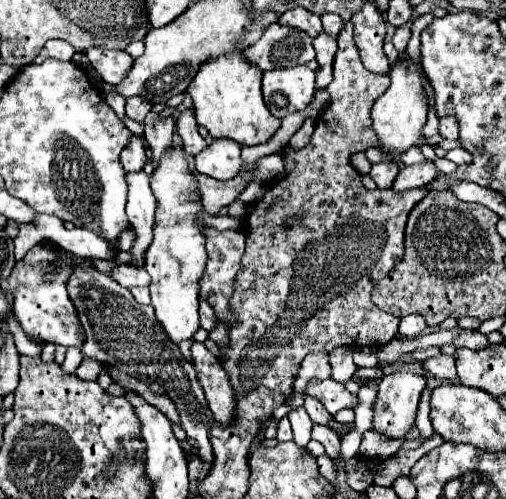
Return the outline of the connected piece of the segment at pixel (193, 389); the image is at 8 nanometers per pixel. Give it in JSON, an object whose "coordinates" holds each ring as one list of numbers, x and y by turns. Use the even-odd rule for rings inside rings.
{"coordinates":[[75,267,75,277,67,281,67,291,87,333,87,339,81,347,83,355,117,367,127,375,135,375,135,379,143,379,145,383,159,383,175,403,181,417,181,427,185,429,187,437,197,441,199,459,205,465,211,465,213,447,209,433,215,425,215,417,211,415,195,367,183,359,179,347,167,341,165,331,155,319,155,309,151,305,137,303,129,289,121,287,113,277,101,271,91,271,89,267]]}

